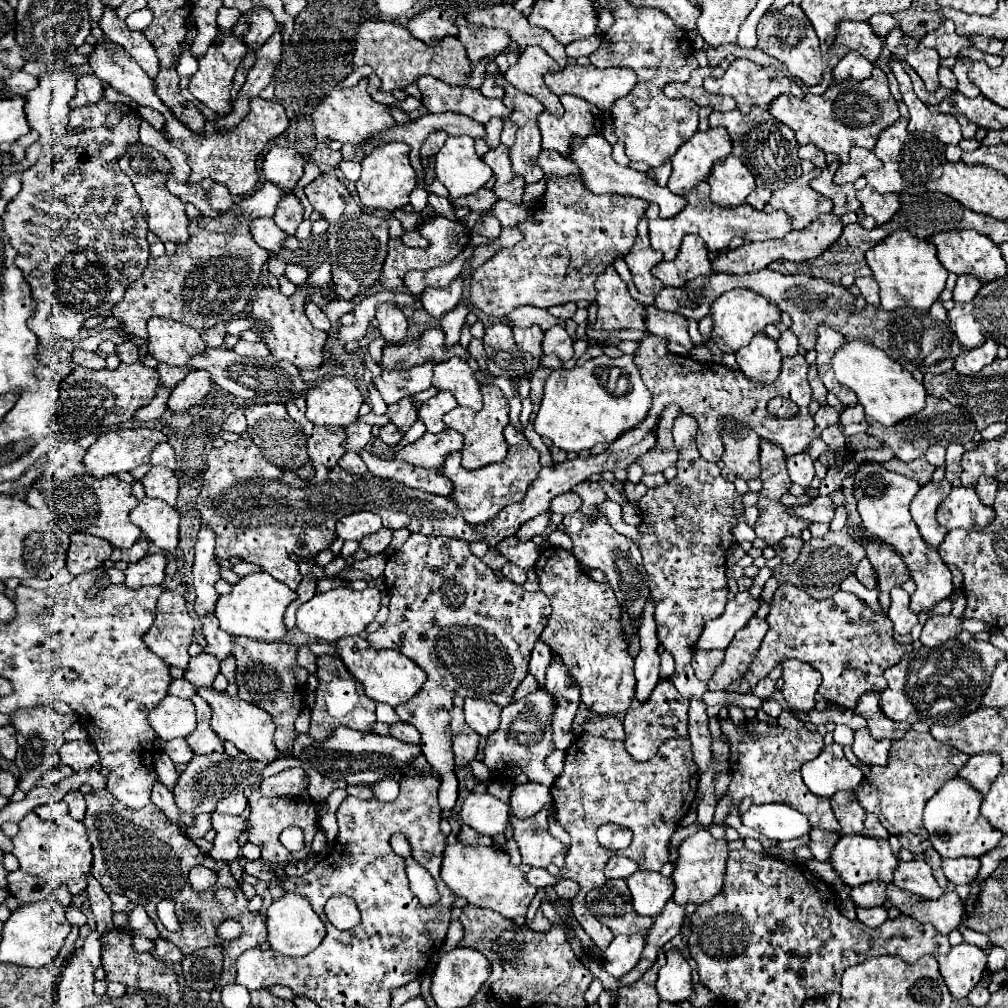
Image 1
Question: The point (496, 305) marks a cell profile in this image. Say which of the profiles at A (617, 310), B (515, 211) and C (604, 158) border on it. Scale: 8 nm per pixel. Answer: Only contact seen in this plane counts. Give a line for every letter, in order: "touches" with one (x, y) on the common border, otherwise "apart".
A: touches (595, 280)
B: touches (525, 218)
C: touches (611, 193)

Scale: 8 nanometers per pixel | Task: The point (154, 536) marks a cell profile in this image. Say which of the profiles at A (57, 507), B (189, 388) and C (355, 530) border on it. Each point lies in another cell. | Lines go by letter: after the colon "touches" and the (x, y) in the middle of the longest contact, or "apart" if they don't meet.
A: touches (133, 522)
B: apart
C: apart

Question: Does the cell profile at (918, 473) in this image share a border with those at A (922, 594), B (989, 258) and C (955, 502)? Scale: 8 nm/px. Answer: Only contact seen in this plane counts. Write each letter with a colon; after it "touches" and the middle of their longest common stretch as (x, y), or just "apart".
A: touches (901, 474)
B: apart
C: apart

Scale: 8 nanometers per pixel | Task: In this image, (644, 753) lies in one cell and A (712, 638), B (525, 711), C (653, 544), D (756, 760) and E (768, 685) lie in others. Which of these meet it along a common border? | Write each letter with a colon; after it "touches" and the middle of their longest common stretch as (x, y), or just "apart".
A: apart
B: apart
C: touches (688, 704)
D: apart
E: apart

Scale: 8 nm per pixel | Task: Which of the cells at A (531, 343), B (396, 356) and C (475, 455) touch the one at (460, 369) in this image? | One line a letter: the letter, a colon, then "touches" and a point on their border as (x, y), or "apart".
A: apart
B: touches (450, 357)
C: touches (482, 402)

